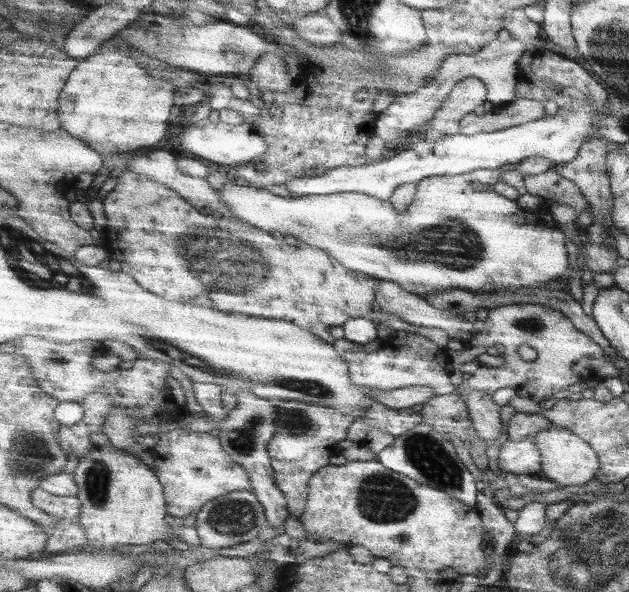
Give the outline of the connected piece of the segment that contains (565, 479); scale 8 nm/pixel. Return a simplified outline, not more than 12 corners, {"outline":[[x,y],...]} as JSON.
{"outline":[[569,428],[531,434],[543,474],[563,488],[601,470],[597,450]]}

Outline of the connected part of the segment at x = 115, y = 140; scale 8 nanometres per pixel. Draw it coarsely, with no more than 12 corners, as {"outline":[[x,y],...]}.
{"outline":[[135,58],[81,60],[61,122],[99,154],[157,146],[175,86]]}

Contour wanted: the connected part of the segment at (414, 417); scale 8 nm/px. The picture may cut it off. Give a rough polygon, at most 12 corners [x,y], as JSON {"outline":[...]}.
{"outline":[[373,402],[369,418],[349,432],[349,440],[365,442],[373,428],[397,438],[425,424],[413,408],[389,410]]}

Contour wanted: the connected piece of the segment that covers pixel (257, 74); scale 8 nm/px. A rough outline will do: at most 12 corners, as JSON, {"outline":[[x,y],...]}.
{"outline":[[265,54],[249,74],[261,94],[295,88],[283,56]]}

